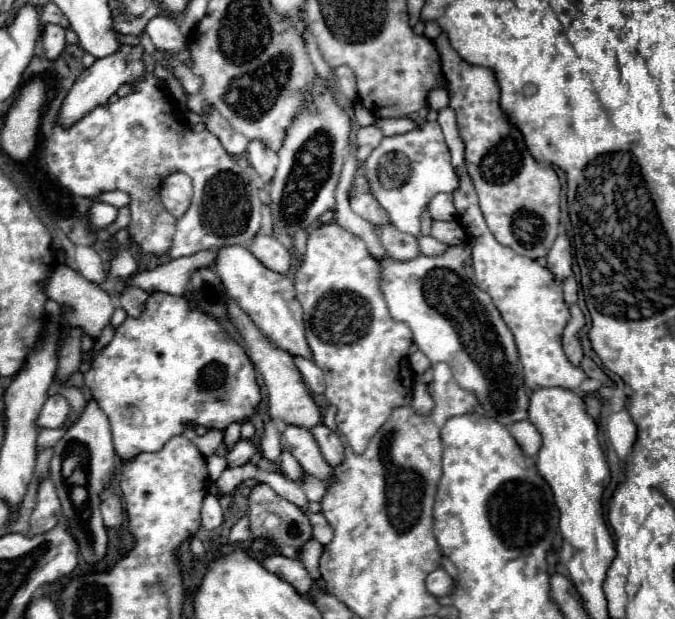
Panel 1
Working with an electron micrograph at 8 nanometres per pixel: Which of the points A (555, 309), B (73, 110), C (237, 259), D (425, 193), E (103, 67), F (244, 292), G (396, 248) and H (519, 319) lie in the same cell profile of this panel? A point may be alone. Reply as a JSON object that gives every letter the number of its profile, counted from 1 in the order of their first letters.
{"A":1,"B":2,"C":3,"D":4,"E":2,"F":3,"G":5,"H":1}

